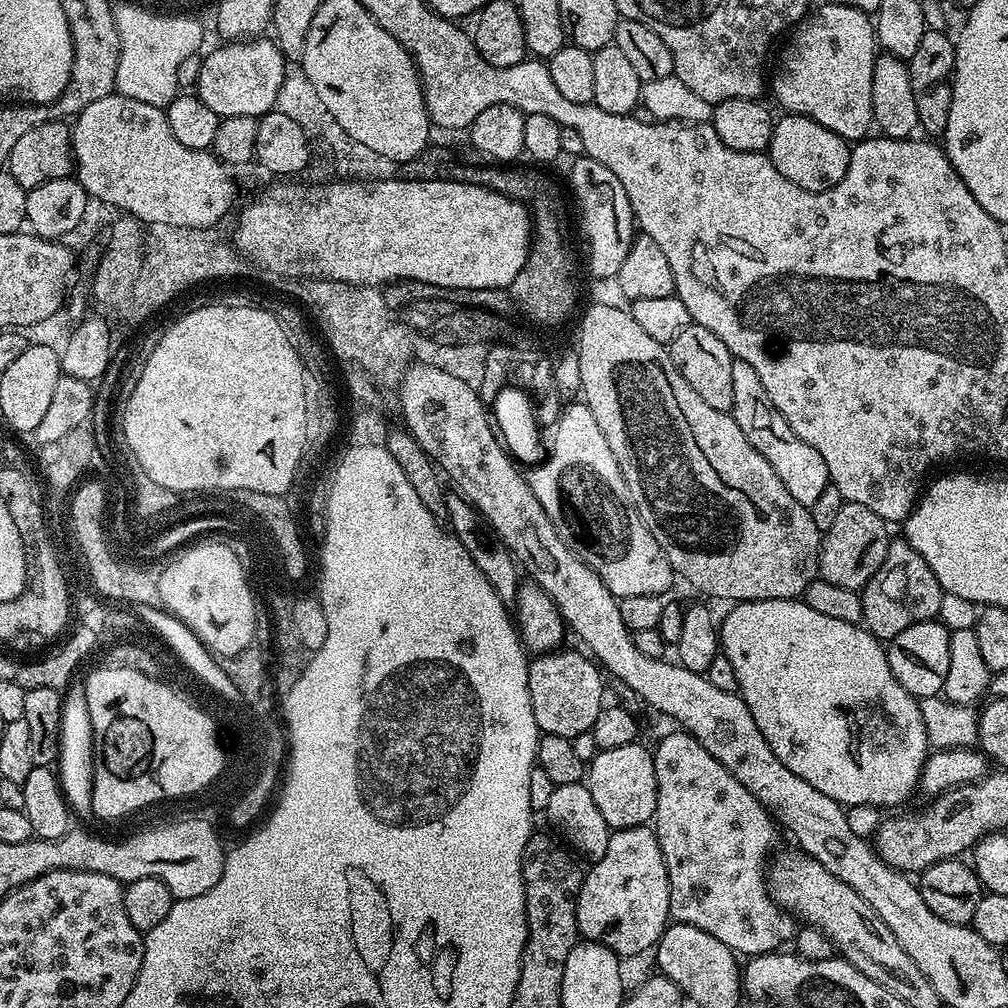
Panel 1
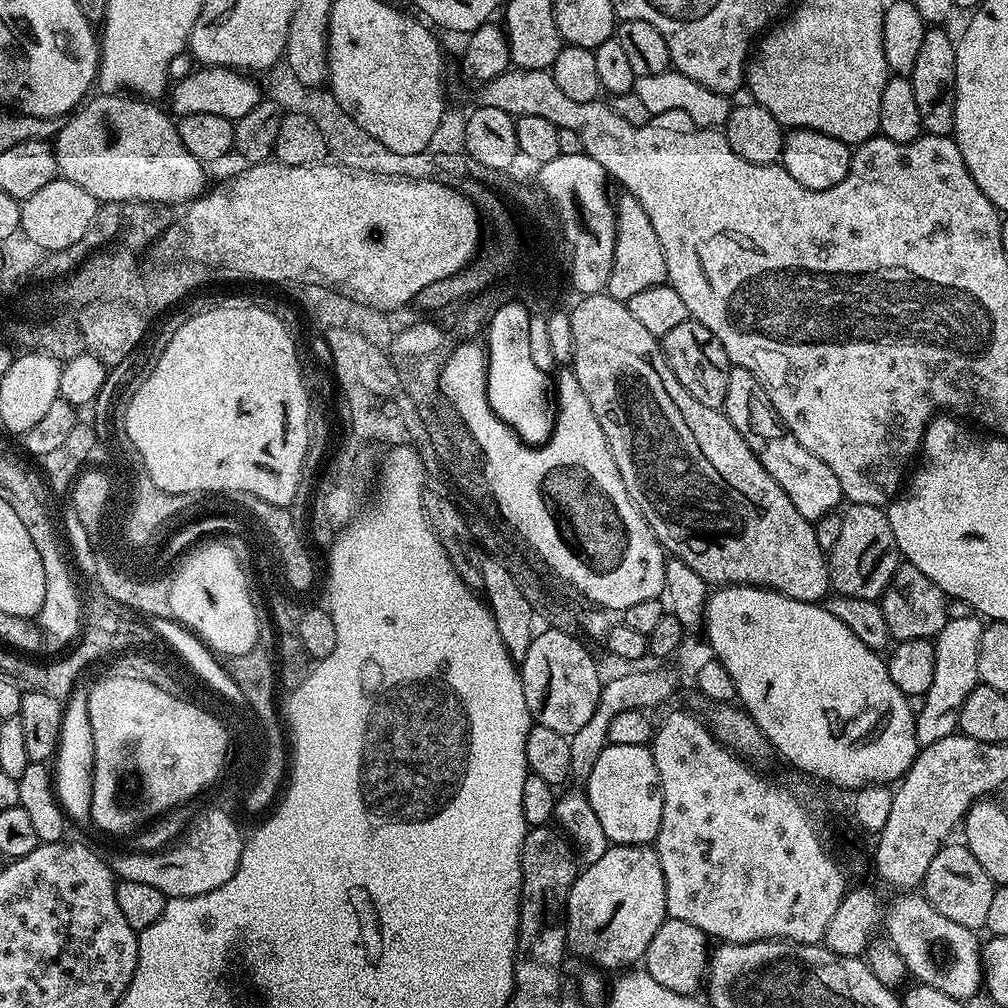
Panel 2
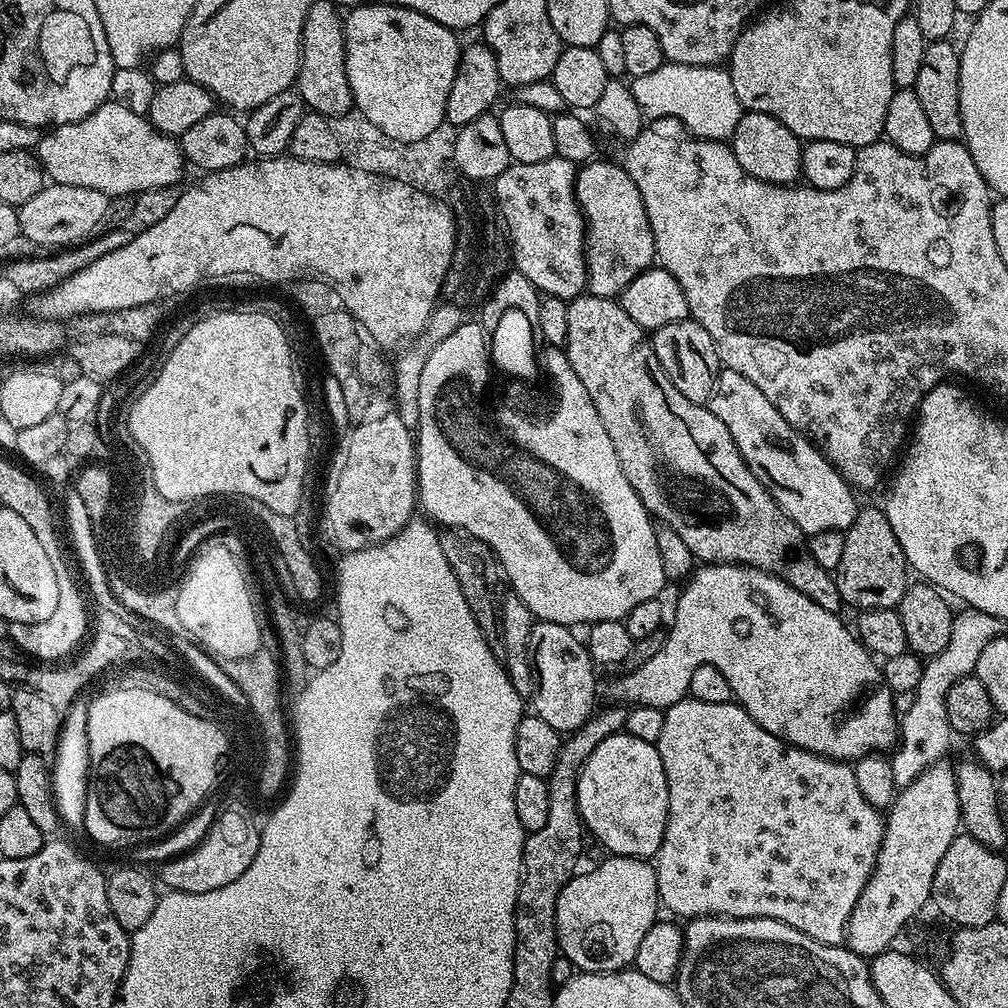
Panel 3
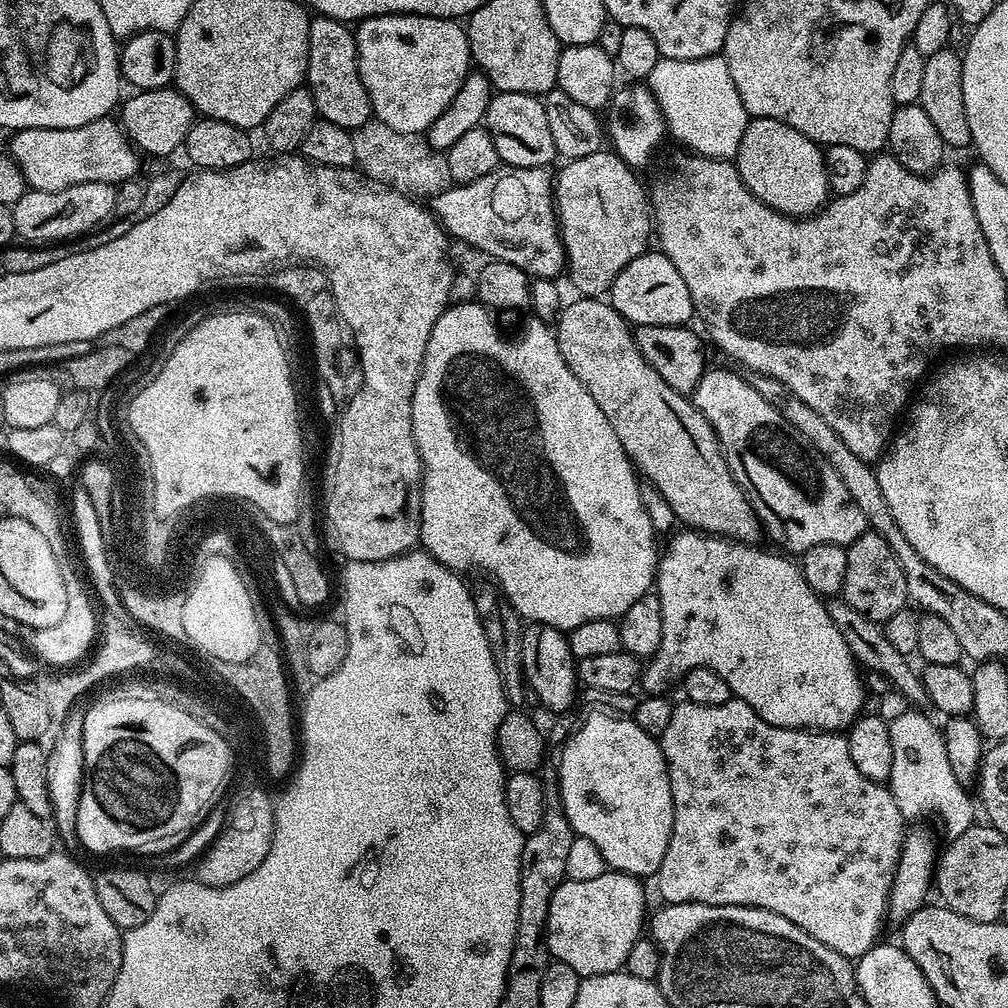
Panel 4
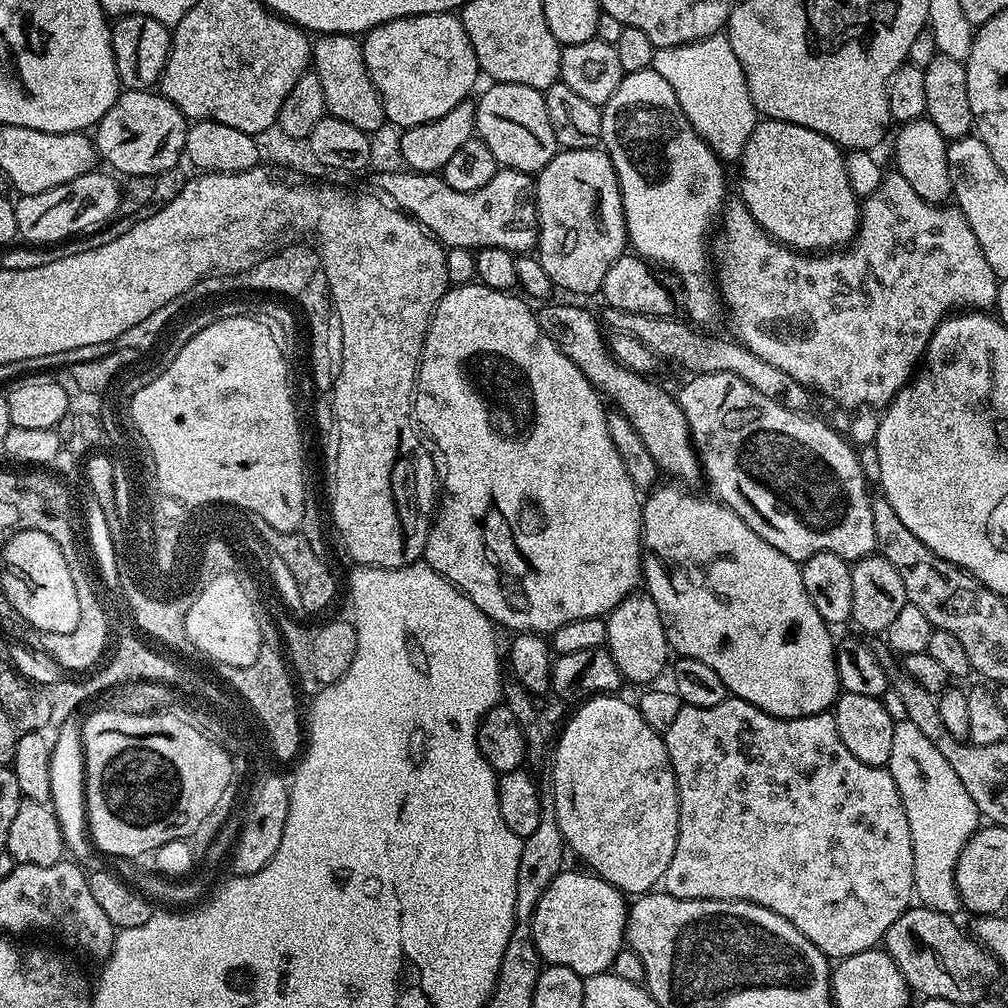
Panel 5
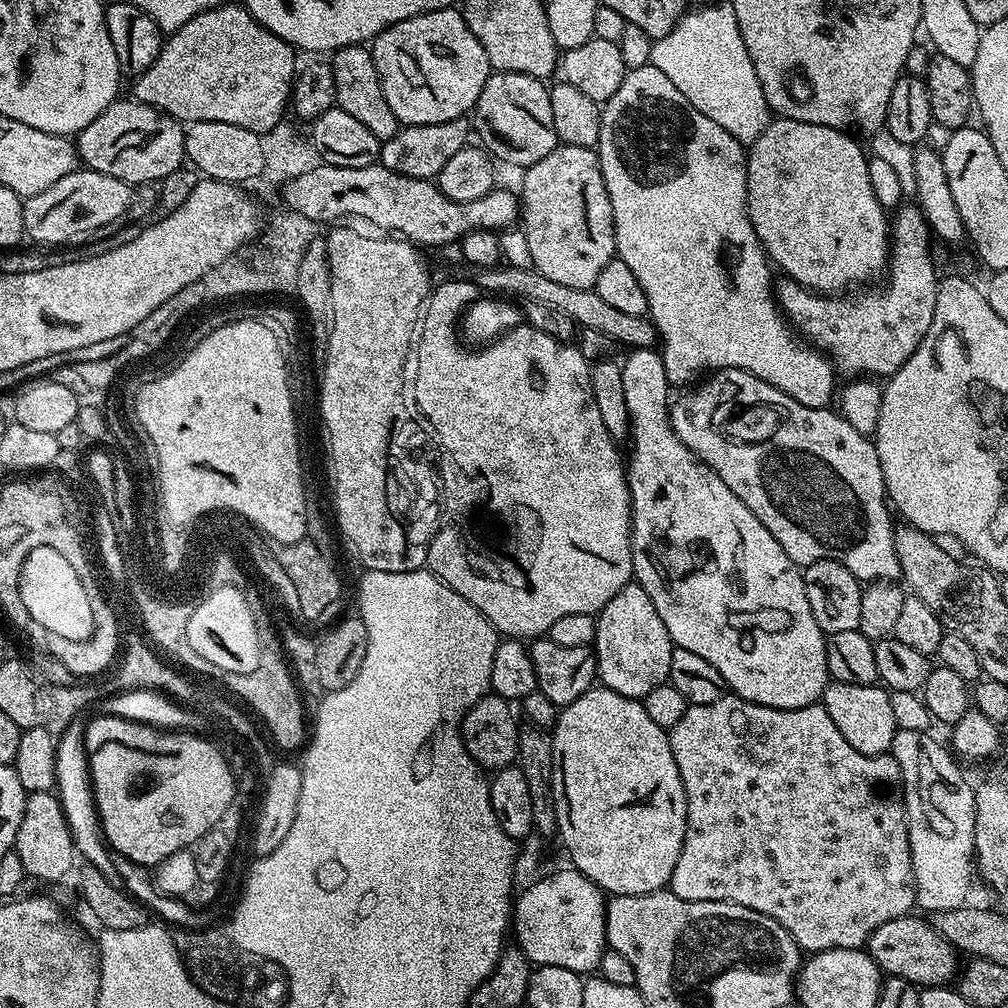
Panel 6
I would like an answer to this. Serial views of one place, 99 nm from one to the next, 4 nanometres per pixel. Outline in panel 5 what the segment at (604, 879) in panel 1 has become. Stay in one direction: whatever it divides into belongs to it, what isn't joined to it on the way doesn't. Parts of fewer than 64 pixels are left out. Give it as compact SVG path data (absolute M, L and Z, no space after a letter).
M562 870L558 873L554 882L550 882L550 886L546 886L542 898L538 898L538 906L534 910L532 919L534 946L545 965L557 964L569 967L574 970L575 974L583 978L597 976L611 969L614 958L619 954L620 949L625 947L624 928L628 925L630 904L625 893L619 892L614 885L591 871L568 871Z

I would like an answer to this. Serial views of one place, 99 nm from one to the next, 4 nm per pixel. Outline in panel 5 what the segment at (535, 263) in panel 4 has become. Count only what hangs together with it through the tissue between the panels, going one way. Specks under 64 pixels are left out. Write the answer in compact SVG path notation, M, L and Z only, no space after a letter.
M500 168L486 186L473 192L454 190L446 186L443 175L427 172L381 172L375 179L381 188L379 191L400 211L407 212L421 224L424 231L436 237L445 249L464 247L479 250L498 246L513 254L528 254L536 247L536 185L527 172Z

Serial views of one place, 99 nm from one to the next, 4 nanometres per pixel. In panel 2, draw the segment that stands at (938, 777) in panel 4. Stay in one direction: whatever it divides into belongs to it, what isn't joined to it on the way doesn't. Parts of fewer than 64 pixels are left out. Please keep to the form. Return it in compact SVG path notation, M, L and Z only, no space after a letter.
M953 615L942 626L942 630L934 637L936 653L934 654L934 682L930 682L930 690L923 694L924 705L916 717L916 742L923 746L938 742L938 738L946 738L957 731L960 723L962 702L976 689L980 683L978 674L978 650L982 646L982 630L985 621L979 615Z

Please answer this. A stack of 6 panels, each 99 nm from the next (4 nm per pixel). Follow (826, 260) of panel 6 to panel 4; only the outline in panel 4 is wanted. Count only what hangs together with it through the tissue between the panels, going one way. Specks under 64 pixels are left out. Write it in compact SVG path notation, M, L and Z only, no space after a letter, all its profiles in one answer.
M757 116L749 119L734 163L744 185L763 204L783 216L807 218L815 216L830 200L824 153L821 145L806 138L806 134L798 134L794 126L786 126L786 122L778 122L774 118Z

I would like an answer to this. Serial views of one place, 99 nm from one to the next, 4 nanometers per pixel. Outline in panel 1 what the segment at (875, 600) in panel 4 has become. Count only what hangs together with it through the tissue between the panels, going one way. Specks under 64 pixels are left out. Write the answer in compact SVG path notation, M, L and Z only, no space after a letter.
M844 503L838 510L838 519L834 521L834 526L830 526L830 530L822 534L819 579L834 582L834 586L863 590L886 558L890 543L888 528L889 525L882 518L878 518L874 510Z

